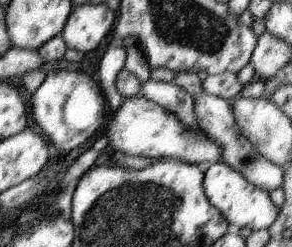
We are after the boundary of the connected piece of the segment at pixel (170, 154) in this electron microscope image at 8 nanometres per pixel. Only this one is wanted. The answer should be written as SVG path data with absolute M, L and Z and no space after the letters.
M141 93L133 99L123 99L123 105L117 109L115 114L110 113L109 118L111 121L104 130L104 135L115 151L123 151L127 156L149 157L152 161L175 159L189 164L221 160L219 145L215 145L203 129L193 131L185 127L173 113L145 99Z

